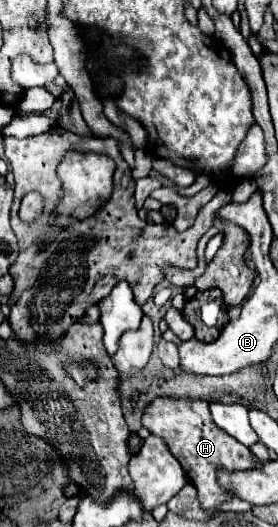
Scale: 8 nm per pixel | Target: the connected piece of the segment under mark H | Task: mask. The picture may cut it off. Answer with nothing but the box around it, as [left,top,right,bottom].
[143,398,261,510]

